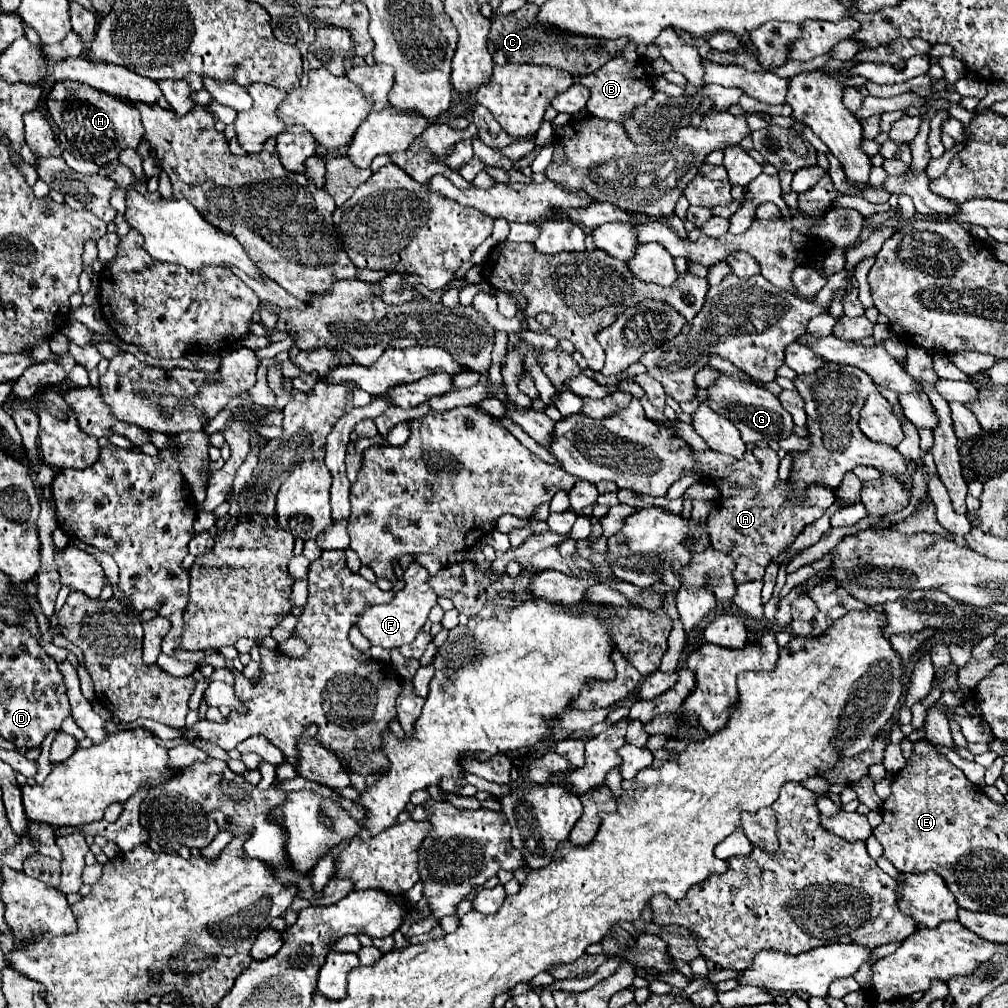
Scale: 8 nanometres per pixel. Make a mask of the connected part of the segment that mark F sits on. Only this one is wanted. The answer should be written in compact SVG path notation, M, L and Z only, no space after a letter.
M409 563L409 567L403 573L403 581L405 581L405 587L395 595L391 603L369 607L369 611L363 611L361 619L357 619L355 625L359 627L363 637L369 639L371 645L379 645L383 649L409 645L425 625L429 611L437 605L437 595L427 583L429 573L425 567L421 567L419 563Z

